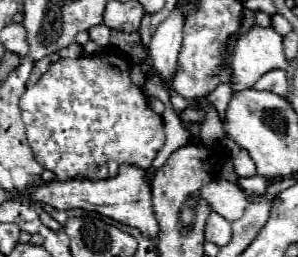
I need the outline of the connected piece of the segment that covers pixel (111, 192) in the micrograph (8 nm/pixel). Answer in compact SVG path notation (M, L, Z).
M125 165L121 167L119 175L113 179L101 179L101 181L91 181L91 179L69 179L69 181L49 181L41 185L29 185L21 193L31 195L31 203L39 205L49 205L57 211L67 211L67 209L85 209L85 211L95 211L99 215L105 215L109 219L115 219L123 225L135 227L143 233L143 237L155 241L159 237L159 225L153 213L153 203L151 203L151 187L145 183L145 171Z

